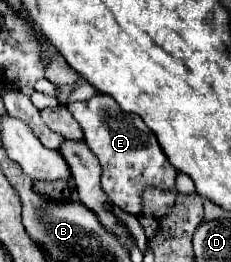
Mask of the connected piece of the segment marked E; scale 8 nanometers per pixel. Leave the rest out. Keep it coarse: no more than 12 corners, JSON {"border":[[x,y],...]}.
{"border":[[96,94],[68,110],[114,206],[136,214],[176,168],[138,114]]}

